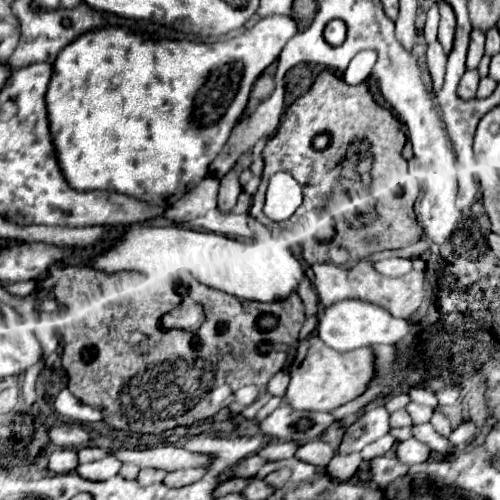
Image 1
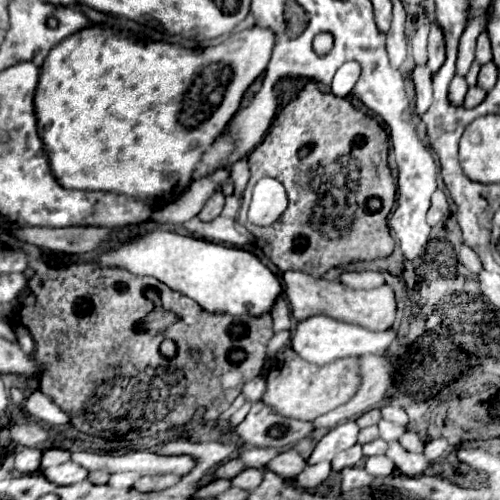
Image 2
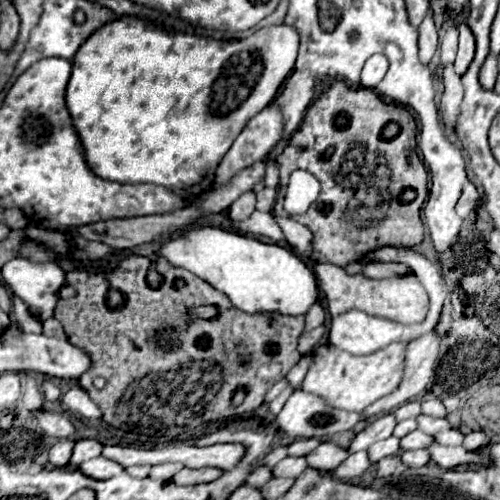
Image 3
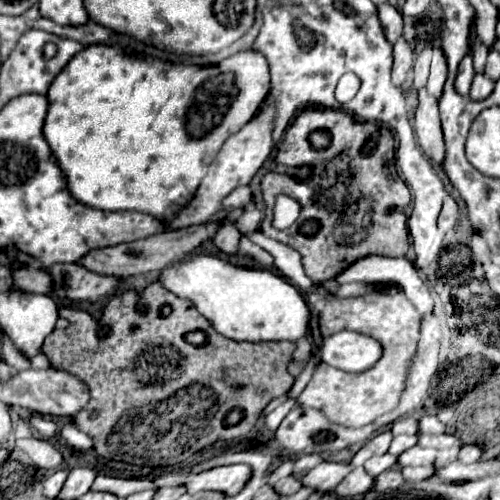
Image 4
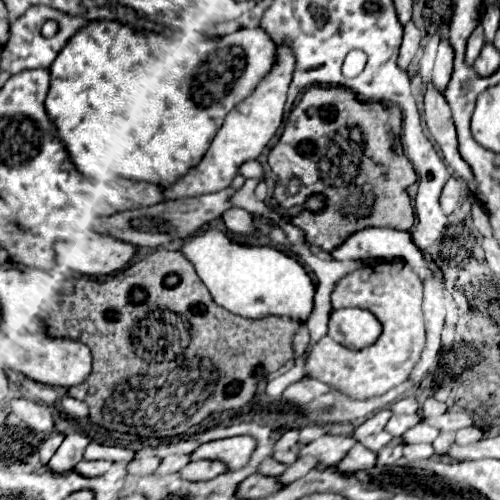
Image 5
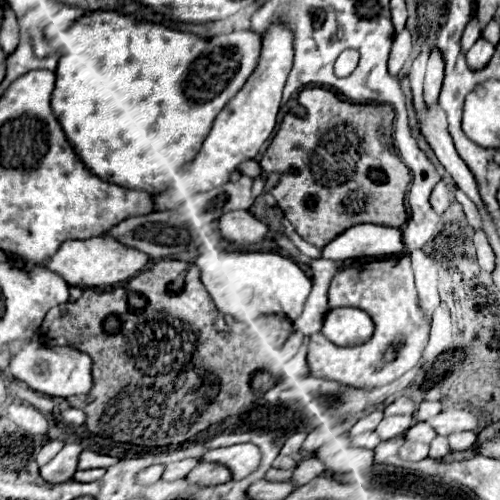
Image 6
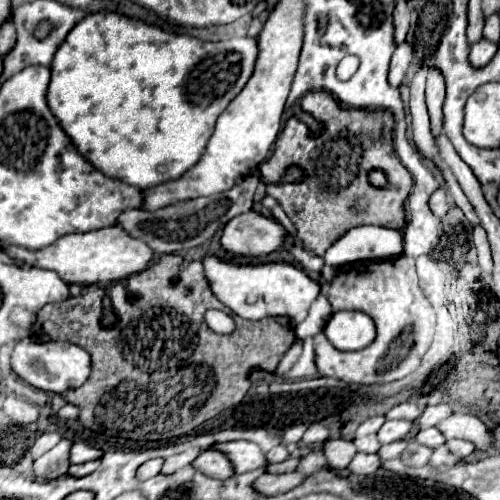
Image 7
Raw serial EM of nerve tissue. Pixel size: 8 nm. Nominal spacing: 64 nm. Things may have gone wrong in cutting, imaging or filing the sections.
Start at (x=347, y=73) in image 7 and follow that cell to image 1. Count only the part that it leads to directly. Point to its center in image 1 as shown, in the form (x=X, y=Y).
(x=361, y=66)

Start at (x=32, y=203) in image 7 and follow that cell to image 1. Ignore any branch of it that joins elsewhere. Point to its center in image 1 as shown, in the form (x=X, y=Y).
(x=14, y=171)

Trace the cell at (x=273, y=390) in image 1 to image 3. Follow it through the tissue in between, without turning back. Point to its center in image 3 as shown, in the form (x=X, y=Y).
(x=295, y=377)

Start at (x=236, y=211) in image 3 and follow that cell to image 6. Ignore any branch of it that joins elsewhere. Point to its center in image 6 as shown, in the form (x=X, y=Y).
(x=241, y=227)

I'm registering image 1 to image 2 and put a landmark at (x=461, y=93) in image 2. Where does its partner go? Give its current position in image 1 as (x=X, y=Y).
(x=472, y=79)

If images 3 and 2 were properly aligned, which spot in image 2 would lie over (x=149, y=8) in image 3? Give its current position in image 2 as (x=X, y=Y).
(x=118, y=14)

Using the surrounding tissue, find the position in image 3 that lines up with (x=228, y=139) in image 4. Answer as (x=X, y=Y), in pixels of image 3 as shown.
(x=249, y=115)

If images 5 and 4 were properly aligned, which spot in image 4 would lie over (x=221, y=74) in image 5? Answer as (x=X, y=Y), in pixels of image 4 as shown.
(x=212, y=102)

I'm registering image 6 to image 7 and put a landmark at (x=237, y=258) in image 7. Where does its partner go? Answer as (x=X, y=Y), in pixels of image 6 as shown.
(x=233, y=254)

